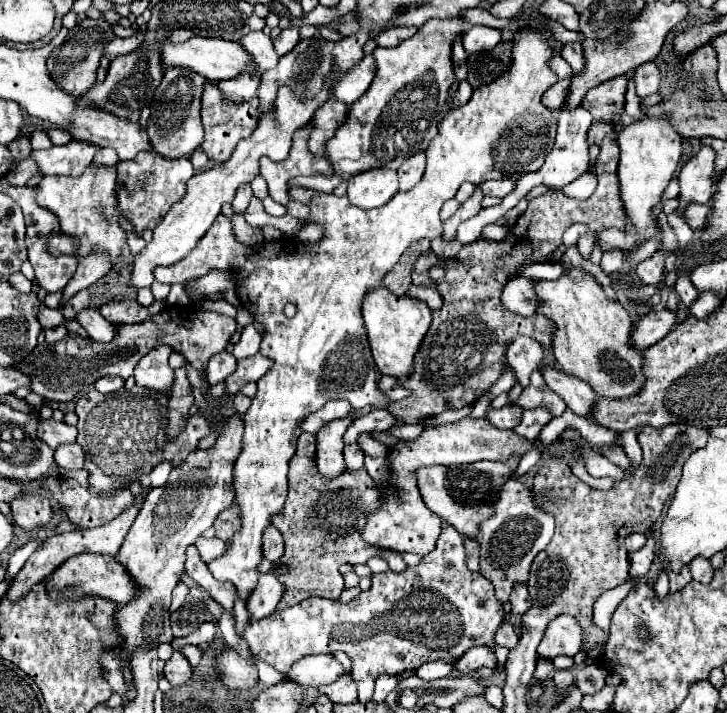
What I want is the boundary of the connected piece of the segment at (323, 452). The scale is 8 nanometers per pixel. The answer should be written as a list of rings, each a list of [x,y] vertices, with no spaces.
[[[367,406],[367,408],[359,410],[355,416],[333,420],[325,428],[321,428],[321,432],[317,432],[317,468],[325,482],[335,480],[337,476],[341,476],[345,472],[343,434],[355,418],[359,418],[361,414],[367,414],[369,410],[373,410],[373,408]]]

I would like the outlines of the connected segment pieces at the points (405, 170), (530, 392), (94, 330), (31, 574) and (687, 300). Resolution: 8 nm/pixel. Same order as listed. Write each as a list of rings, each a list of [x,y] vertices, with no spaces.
[[[423,152],[413,154],[409,160],[405,160],[401,164],[401,168],[397,172],[399,172],[399,190],[401,192],[411,190],[425,172],[425,154]]]
[[[539,370],[531,374],[531,384],[523,390],[515,404],[521,408],[545,408],[551,412],[551,416],[561,416],[567,410],[565,402],[545,384]]]
[[[91,308],[81,310],[77,314],[77,322],[87,330],[87,334],[89,334],[91,340],[109,342],[109,340],[113,340],[117,336],[115,334],[117,326],[113,322],[109,322],[107,318],[103,318],[99,310],[91,310]]]
[[[135,496],[133,504],[125,508],[125,512],[121,512],[115,520],[111,520],[109,524],[105,526],[97,526],[97,528],[91,528],[91,530],[73,530],[73,532],[65,532],[65,534],[57,534],[57,536],[51,536],[43,542],[43,546],[39,550],[35,550],[31,554],[31,558],[25,562],[25,566],[21,568],[21,572],[15,576],[13,584],[9,586],[9,598],[17,600],[19,596],[23,596],[25,592],[29,592],[39,580],[47,578],[53,574],[55,568],[59,568],[67,558],[71,556],[77,556],[77,554],[83,554],[83,552],[93,552],[93,554],[109,554],[109,556],[115,556],[123,544],[123,538],[127,536],[137,512],[141,510],[141,504],[143,504],[145,496]]]
[[[679,276],[677,278],[675,292],[679,294],[679,298],[683,300],[685,306],[691,306],[699,298],[699,290],[693,286],[693,282],[689,280],[689,276]]]

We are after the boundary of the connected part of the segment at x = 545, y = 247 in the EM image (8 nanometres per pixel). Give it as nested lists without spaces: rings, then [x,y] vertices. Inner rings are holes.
[[[593,122],[587,132],[587,144],[597,144],[601,148],[597,156],[599,186],[589,200],[567,198],[561,190],[549,188],[543,196],[529,202],[527,210],[509,228],[509,236],[505,236],[505,240],[495,242],[479,238],[473,244],[463,246],[453,258],[439,258],[433,250],[427,250],[417,258],[413,266],[415,284],[419,284],[419,280],[429,280],[429,268],[433,264],[441,264],[441,268],[445,268],[445,278],[437,282],[443,306],[439,312],[433,312],[431,328],[415,356],[415,372],[403,384],[411,390],[411,396],[389,408],[403,422],[415,424],[417,418],[457,410],[481,398],[505,372],[505,346],[519,334],[533,336],[541,346],[551,348],[553,324],[549,324],[545,316],[517,316],[503,308],[499,298],[503,286],[515,278],[523,266],[553,260],[553,252],[563,244],[563,232],[569,226],[585,224],[597,232],[607,228],[625,230],[627,218],[621,206],[617,178],[617,132],[611,124]]]

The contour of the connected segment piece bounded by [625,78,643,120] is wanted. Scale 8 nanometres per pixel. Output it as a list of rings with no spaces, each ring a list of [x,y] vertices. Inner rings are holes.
[[[629,78],[629,88],[627,88],[627,100],[625,100],[625,114],[633,116],[635,120],[643,120],[643,114],[641,114],[641,98],[635,94],[635,86],[633,86],[633,80]]]

